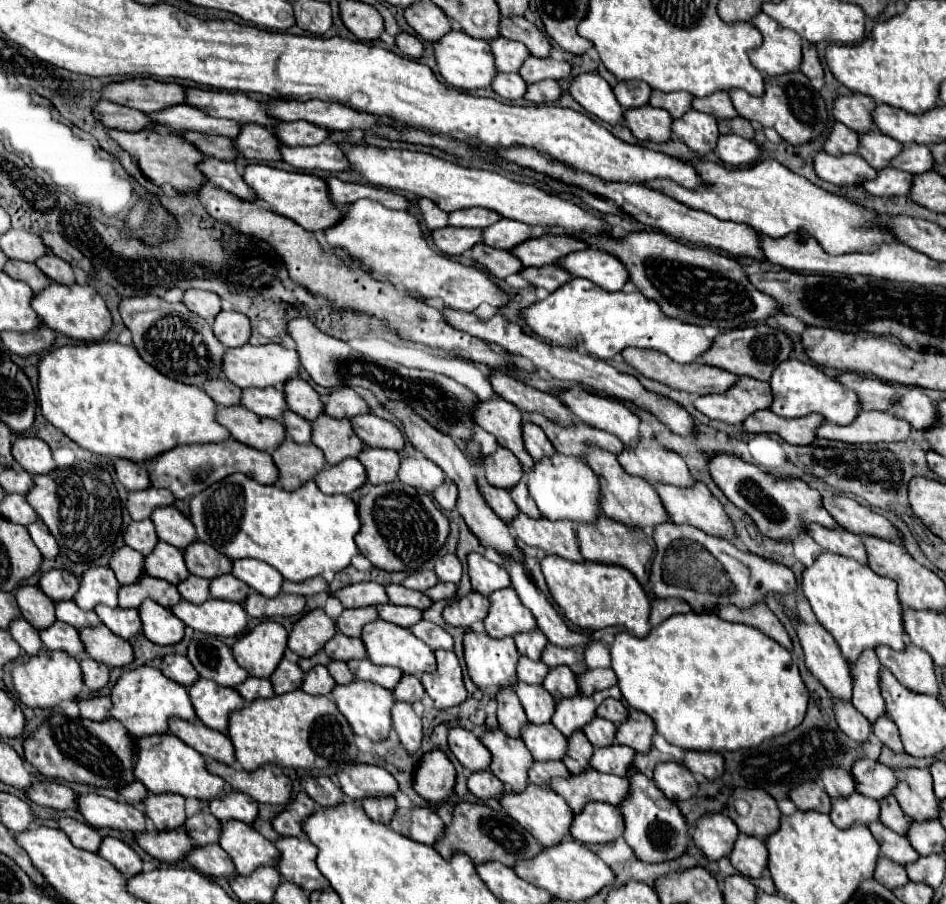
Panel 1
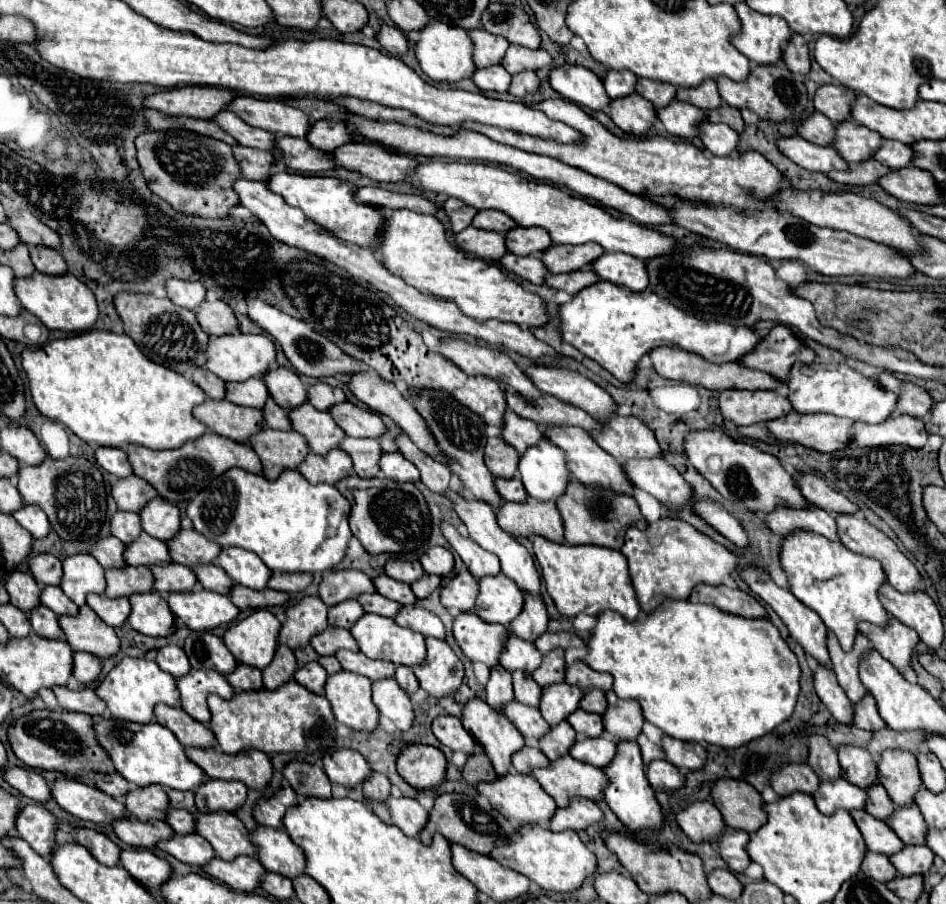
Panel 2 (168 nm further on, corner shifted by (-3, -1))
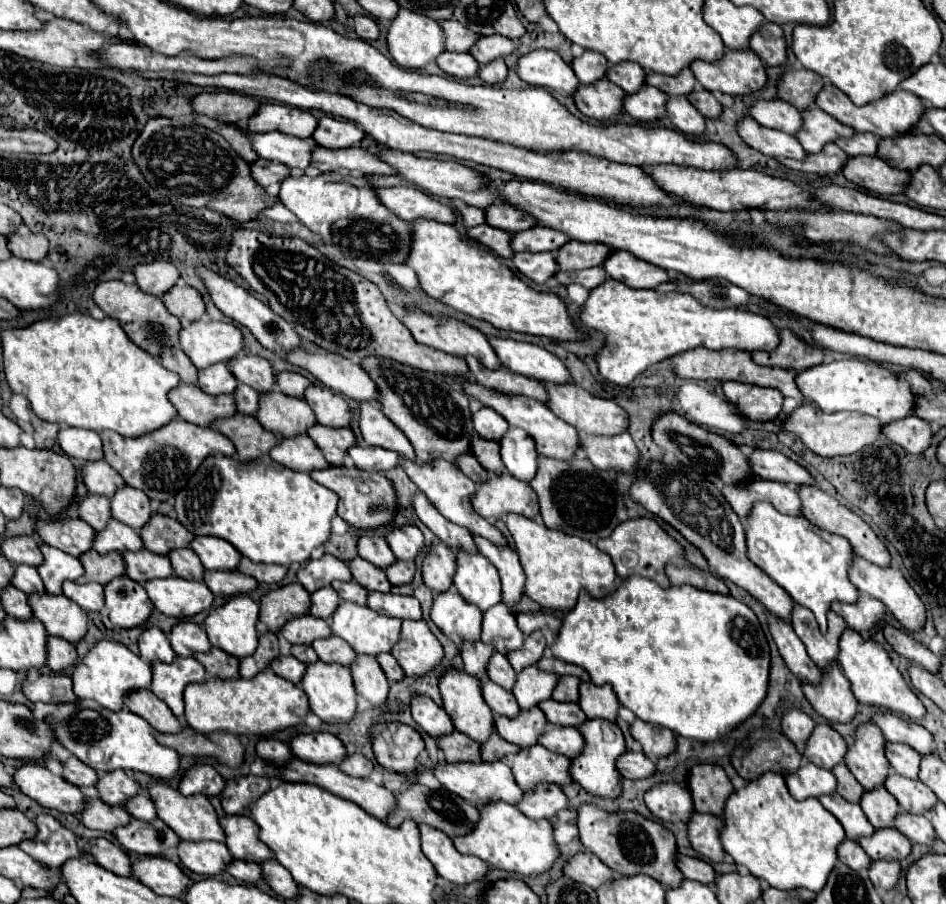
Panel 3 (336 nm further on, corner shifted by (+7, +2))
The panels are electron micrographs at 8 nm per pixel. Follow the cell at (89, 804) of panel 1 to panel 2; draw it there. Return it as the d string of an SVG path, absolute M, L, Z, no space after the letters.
M58 779L52 787L56 803L78 819L94 823L112 823L118 819L128 819L128 809L114 797L108 797L96 787L90 787L74 779Z

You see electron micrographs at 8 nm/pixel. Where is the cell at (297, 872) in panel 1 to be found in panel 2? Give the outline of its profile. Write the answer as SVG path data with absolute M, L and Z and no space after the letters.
M260 825L252 833L252 839L254 845L258 847L258 859L268 871L290 879L304 875L306 857L300 851L300 847L294 845L294 841L290 841L286 831Z

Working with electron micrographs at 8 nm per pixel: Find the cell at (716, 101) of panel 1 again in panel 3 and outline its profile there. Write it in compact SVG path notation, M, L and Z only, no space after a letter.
M682 68L680 74L674 78L666 78L664 74L646 72L646 84L656 86L662 92L674 96L674 94L690 94L690 90L694 90L694 86L696 86L696 78L688 68Z

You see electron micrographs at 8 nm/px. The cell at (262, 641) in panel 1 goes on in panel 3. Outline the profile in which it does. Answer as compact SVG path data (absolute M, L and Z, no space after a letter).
M246 594L230 598L226 604L212 608L204 620L204 630L212 646L232 656L252 654L258 646L258 604Z

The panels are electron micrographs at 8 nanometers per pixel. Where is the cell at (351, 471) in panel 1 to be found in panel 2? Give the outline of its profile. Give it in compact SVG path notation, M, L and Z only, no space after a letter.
M334 449L328 453L328 457L316 457L316 453L310 453L310 457L304 459L304 463L298 469L310 483L328 483L336 485L338 481L350 477L354 473L352 459L346 451Z

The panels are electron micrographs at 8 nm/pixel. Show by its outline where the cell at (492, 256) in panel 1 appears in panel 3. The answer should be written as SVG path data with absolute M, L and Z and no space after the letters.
M524 252L524 254L516 254L512 258L512 262L524 276L528 276L530 280L534 280L538 284L546 282L548 278L552 278L558 272L556 258L552 252L540 252L540 254Z

